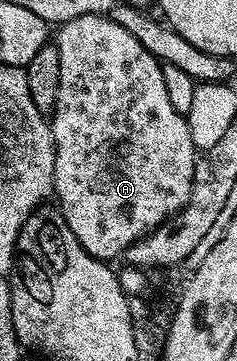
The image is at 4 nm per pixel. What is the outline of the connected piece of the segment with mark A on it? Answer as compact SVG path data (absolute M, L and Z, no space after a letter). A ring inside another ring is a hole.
M110 16L82 17L73 19L68 25L62 26L58 30L59 40L57 46L61 59L61 91L57 98L57 105L50 122L51 133L55 137L55 192L54 196L59 197L58 208L62 209L73 235L85 247L89 255L93 255L99 261L108 263L114 262L114 257L122 258L127 250L132 249L142 237L147 237L157 228L164 225L171 217L175 217L187 206L189 199L193 195L193 179L195 178L195 163L197 160L197 150L193 143L191 128L186 116L177 113L173 107L172 100L169 99L168 88L163 74L163 65L125 27L121 27Z

